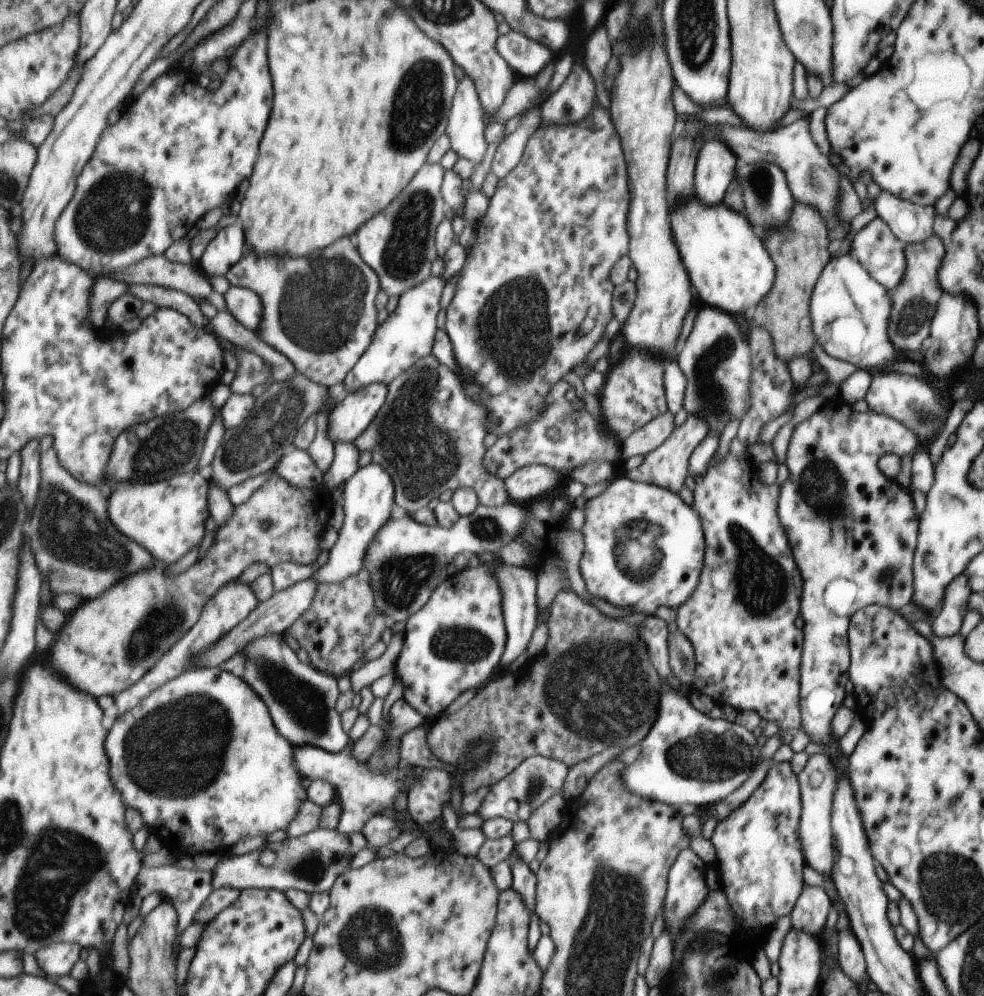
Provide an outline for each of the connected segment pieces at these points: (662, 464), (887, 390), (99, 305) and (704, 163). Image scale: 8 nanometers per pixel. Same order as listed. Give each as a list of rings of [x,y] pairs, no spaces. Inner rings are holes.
[[[687,414],[685,422],[679,424],[679,426],[675,426],[669,433],[669,436],[655,450],[644,456],[643,462],[637,468],[626,471],[626,476],[632,481],[639,481],[643,484],[655,484],[659,488],[667,488],[667,490],[678,494],[681,486],[685,486],[683,478],[687,476],[687,472],[685,472],[685,468],[687,468],[687,456],[705,438],[708,429],[707,422],[702,420],[701,417]]]
[[[896,371],[875,373],[865,394],[864,401],[875,414],[890,416],[893,420],[902,421],[911,432],[918,436],[921,446],[928,447],[943,430],[948,412],[938,403],[937,392],[925,380],[909,374],[900,374]]]
[[[110,276],[96,279],[95,286],[93,286],[93,296],[91,296],[93,298],[91,320],[95,326],[101,328],[105,324],[109,308],[124,293],[129,293],[129,285],[125,282],[117,282]]]
[[[717,140],[703,144],[697,153],[694,166],[693,193],[697,200],[707,206],[722,202],[725,190],[733,178],[733,166],[735,156],[725,144]]]

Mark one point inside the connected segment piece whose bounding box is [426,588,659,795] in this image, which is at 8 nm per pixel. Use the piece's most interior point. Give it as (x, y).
(594, 686)

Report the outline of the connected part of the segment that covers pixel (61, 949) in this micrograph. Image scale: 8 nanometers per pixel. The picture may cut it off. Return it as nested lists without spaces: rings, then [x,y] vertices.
[[[59,942],[51,944],[47,948],[41,948],[36,952],[38,966],[43,968],[43,972],[51,976],[71,975],[75,964],[81,960],[82,946],[75,942]]]

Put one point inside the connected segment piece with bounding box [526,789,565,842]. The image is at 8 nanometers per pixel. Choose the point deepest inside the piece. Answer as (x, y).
(545, 819)

